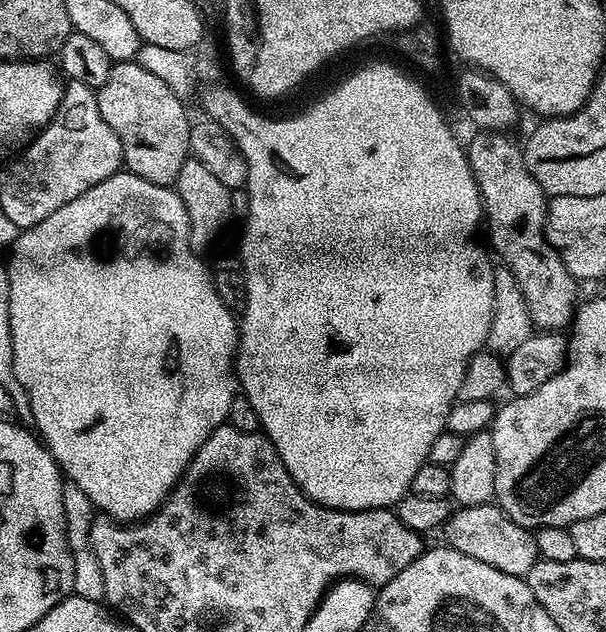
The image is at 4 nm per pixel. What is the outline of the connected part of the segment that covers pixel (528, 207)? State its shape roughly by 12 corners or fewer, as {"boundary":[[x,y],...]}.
{"boundary":[[508,132],[467,141],[492,252],[534,326],[564,330],[579,282],[545,237],[550,198]]}

